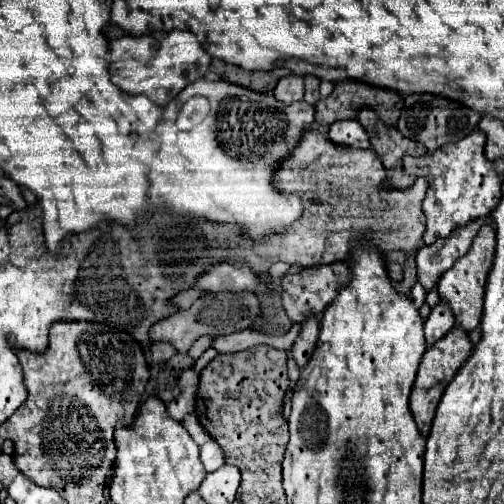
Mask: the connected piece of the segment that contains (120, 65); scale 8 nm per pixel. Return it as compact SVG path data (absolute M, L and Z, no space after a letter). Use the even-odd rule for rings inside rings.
M172 30L156 32L150 36L122 36L108 42L110 50L110 82L128 94L144 94L154 104L166 106L172 102L188 84L204 78L210 66L208 52L202 50L192 32Z

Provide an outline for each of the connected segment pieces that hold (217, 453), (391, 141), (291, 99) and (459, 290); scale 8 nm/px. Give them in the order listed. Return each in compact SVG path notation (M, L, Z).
M214 440L206 442L200 448L200 458L202 458L202 464L204 464L206 472L212 472L212 470L218 470L220 466L224 466L224 452Z
M364 108L360 112L358 122L368 132L372 150L376 152L376 156L380 156L380 162L386 168L386 182L394 184L394 188L398 190L412 186L416 178L404 174L402 158L406 154L418 156L418 144L404 138L396 128L386 126L370 108Z
M286 76L282 78L274 88L276 100L282 100L282 104L294 104L302 100L304 96L304 80L298 76Z
M482 226L482 230L478 232L474 244L472 244L472 250L458 258L454 262L454 266L442 274L440 282L438 282L438 294L444 302L448 302L456 322L466 330L466 332L472 332L480 326L480 320L482 320L482 300L484 300L484 292L486 292L486 276L492 268L492 262L494 262L494 252L496 252L496 234L492 230L492 226Z

